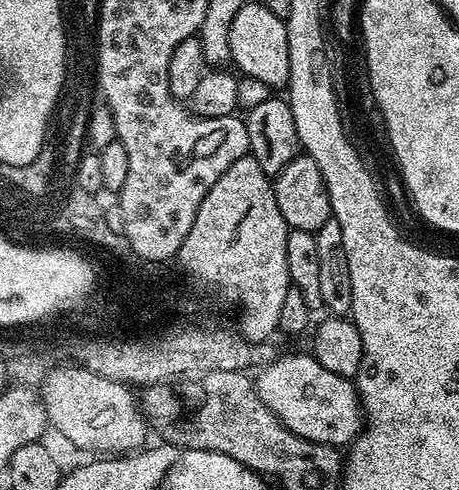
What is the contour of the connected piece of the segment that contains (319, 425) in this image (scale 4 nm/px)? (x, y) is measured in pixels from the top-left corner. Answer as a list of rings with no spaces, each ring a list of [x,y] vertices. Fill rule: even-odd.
[[[309,352],[280,355],[257,375],[260,399],[296,435],[321,445],[346,447],[363,428],[364,414],[355,382],[320,367]]]

